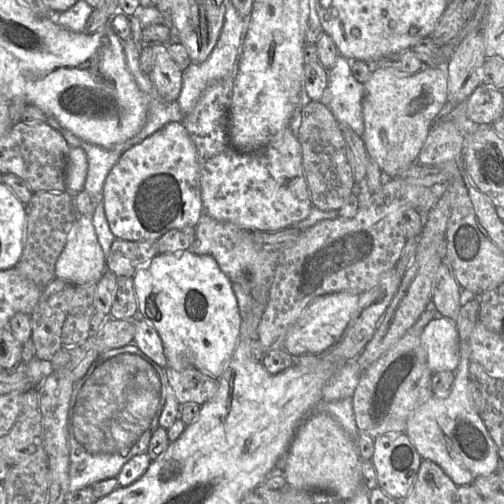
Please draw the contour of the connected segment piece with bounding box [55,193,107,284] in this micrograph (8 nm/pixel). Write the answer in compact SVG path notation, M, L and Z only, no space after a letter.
M103 194L92 197L88 212L80 215L68 235L66 245L55 265L55 278L75 284L98 282L107 270L107 257L98 242L93 214Z

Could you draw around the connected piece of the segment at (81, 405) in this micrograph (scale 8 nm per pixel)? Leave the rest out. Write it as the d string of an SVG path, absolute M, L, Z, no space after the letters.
M130 343L121 348L110 349L101 352L98 358L92 363L87 373L75 384L70 399L69 407L69 448L70 448L70 466L69 466L69 492L73 492L85 487L91 487L95 483L109 478L116 478L122 467L134 456L147 453L152 435L159 427L158 422L166 403L167 390L169 384L165 370L145 355L135 343Z

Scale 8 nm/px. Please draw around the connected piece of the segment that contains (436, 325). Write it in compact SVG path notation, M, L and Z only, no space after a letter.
M438 316L420 333L426 352L427 365L432 373L454 372L459 364L459 334L455 321Z

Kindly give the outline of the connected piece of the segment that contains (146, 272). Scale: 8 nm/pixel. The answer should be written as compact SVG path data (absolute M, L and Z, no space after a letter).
M190 250L158 254L133 275L138 303L137 316L158 332L168 367L176 371L198 370L219 379L239 339L242 317L232 282L210 255L197 255Z

